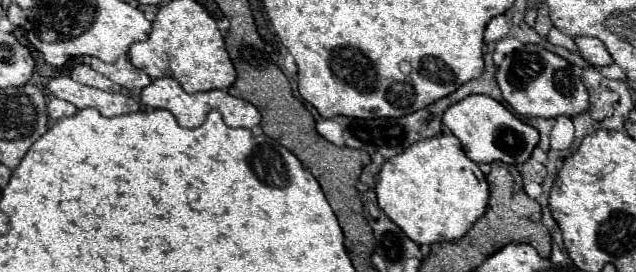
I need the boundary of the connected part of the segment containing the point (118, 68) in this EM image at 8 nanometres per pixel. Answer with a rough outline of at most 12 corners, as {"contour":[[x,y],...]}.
{"contour":[[127,55],[115,63],[91,59],[91,67],[121,87],[149,85],[145,71],[131,65]]}

